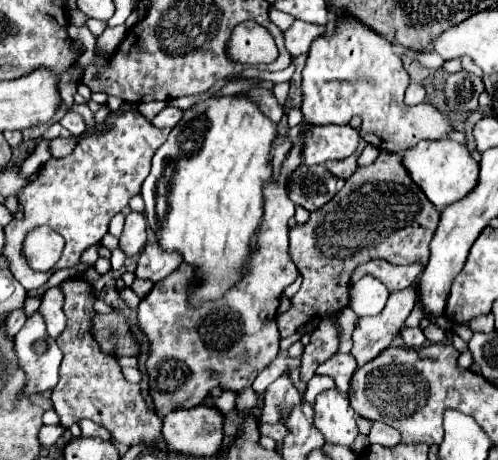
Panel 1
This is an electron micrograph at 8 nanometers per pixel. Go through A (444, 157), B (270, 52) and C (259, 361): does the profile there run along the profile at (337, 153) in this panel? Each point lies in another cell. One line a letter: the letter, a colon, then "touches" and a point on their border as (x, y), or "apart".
A: apart
B: apart
C: touches (301, 150)

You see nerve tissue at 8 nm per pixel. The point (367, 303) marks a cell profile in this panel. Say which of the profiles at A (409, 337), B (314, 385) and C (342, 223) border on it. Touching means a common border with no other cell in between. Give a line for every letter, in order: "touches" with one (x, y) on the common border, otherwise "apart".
A: apart
B: apart
C: touches (349, 294)

